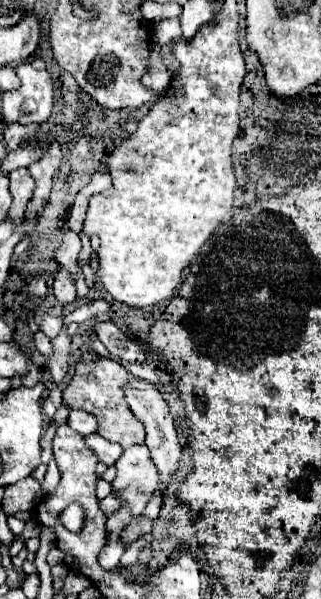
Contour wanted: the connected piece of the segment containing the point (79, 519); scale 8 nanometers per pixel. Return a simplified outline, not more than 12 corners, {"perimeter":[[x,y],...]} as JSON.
{"perimeter":[[70,504],[60,522],[78,532],[84,524],[84,510],[80,504]]}

